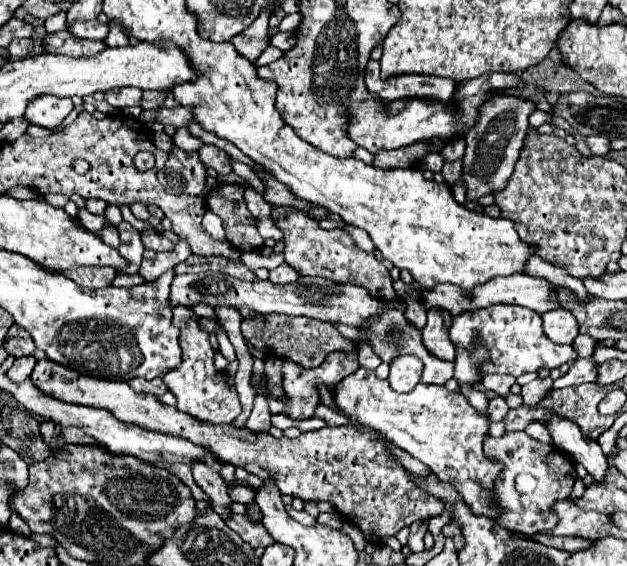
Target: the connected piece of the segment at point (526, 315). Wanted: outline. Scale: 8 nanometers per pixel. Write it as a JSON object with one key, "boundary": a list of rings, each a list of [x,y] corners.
{"boundary":[[[496,304],[482,310],[468,312],[464,316],[466,326],[458,326],[458,316],[450,328],[450,340],[456,346],[470,346],[472,338],[480,334],[482,342],[486,342],[490,350],[490,364],[484,366],[484,374],[510,374],[522,376],[526,372],[538,372],[542,368],[558,368],[560,364],[574,360],[576,352],[572,346],[552,344],[550,338],[542,332],[542,318],[534,310],[524,306],[510,306],[510,304]]]}

